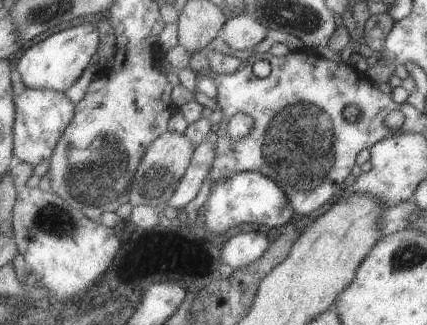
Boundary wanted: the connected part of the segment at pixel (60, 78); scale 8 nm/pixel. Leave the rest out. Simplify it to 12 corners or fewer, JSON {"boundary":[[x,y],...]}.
{"boundary":[[82,23],[28,47],[25,88],[65,92],[90,63],[99,33]]}

